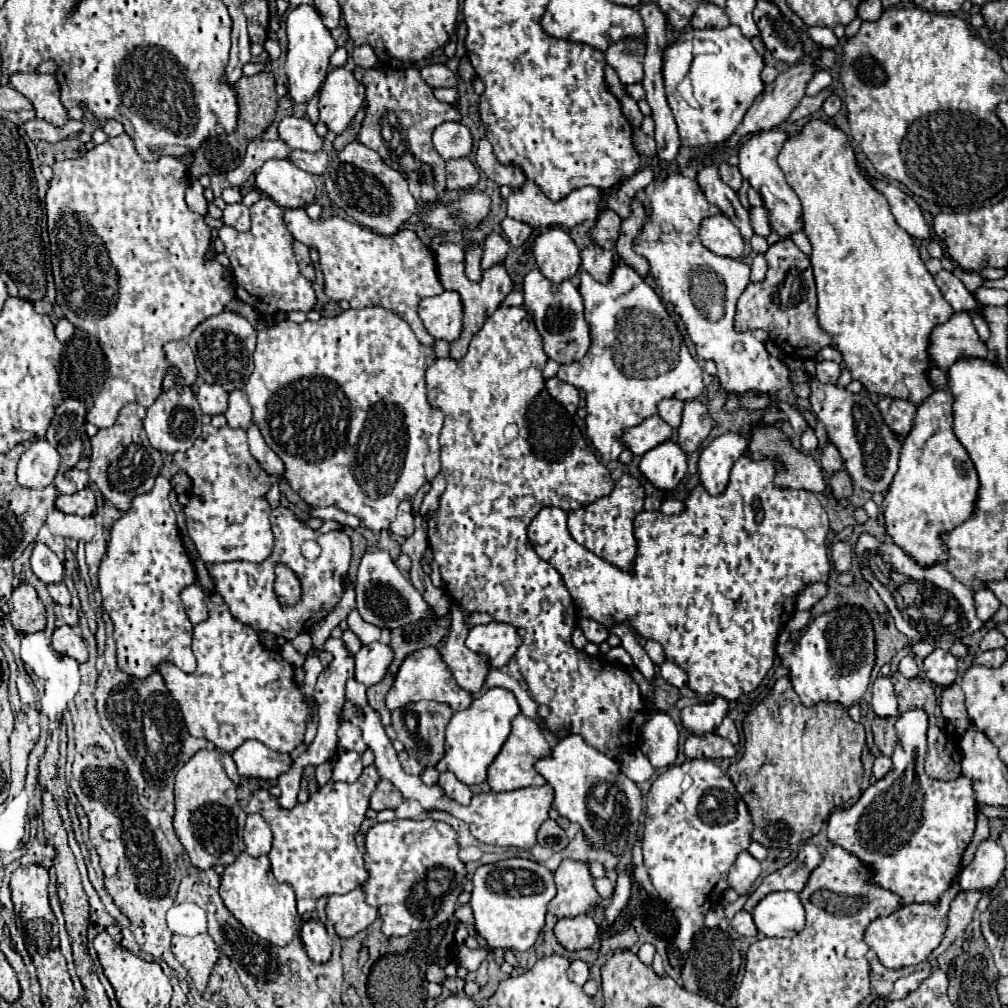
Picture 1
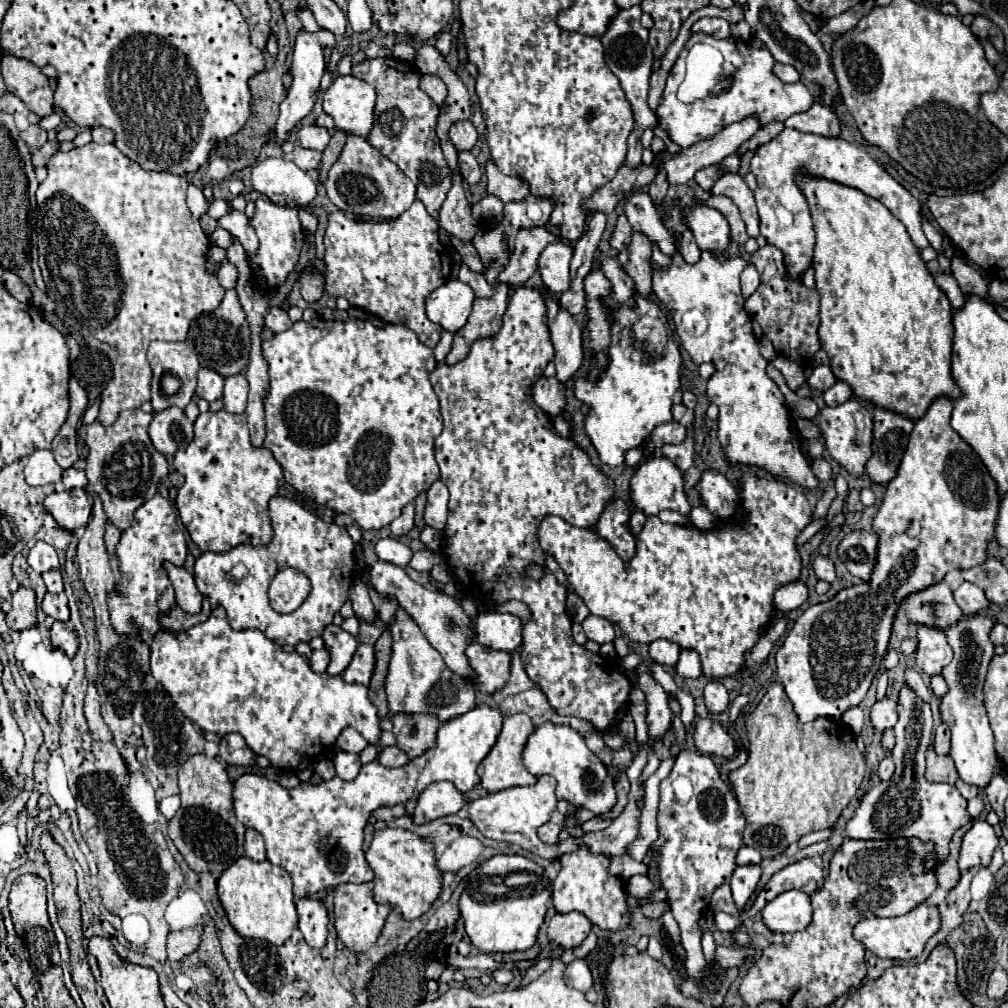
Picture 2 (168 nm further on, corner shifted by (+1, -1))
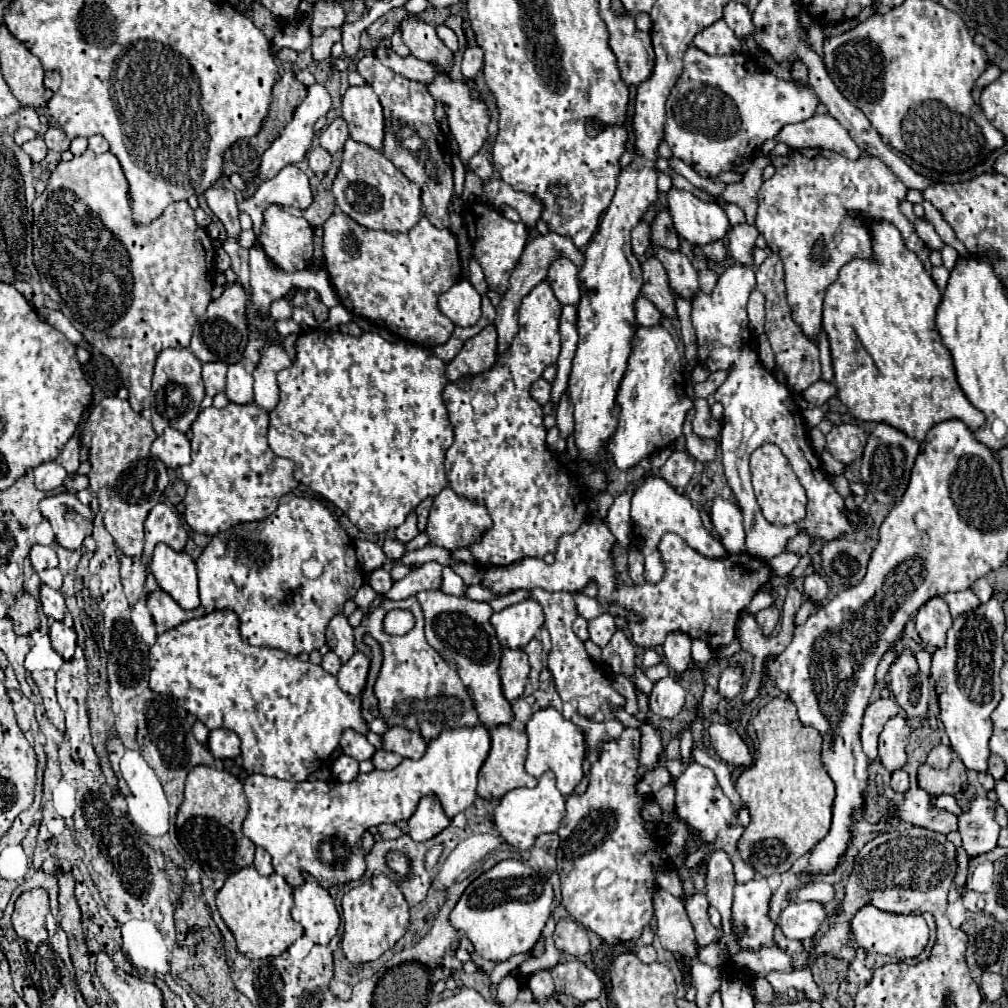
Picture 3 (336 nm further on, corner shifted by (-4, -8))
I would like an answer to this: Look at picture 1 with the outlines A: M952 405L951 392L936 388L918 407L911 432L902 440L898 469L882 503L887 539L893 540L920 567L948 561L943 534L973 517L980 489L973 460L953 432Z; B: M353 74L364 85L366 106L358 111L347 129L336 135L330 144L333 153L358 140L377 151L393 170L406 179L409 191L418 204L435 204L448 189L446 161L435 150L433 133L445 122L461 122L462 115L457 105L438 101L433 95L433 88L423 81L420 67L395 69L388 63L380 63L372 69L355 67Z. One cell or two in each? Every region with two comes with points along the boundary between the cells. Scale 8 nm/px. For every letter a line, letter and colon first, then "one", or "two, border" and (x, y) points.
A: one
B: two, border (365, 108), (362, 123), (357, 133), (358, 139)

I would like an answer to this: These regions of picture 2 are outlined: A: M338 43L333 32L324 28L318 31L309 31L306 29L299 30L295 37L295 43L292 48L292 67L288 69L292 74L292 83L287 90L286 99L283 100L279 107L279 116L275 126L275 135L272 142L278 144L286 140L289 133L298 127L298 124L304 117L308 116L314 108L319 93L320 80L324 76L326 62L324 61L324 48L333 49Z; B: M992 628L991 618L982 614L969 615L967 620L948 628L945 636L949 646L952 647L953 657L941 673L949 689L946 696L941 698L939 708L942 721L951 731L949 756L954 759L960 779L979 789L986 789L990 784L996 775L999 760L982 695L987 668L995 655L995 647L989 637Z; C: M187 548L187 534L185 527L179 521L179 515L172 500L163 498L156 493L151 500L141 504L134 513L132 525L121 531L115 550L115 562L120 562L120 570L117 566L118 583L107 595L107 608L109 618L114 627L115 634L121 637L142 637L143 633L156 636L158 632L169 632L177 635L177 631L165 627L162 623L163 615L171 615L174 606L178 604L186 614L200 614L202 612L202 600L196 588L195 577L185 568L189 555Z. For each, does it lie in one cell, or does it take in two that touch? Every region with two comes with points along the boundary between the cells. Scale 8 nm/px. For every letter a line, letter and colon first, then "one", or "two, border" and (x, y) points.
A: one
B: one
C: two, border (184, 567), (178, 567), (168, 562), (163, 565), (177, 603)

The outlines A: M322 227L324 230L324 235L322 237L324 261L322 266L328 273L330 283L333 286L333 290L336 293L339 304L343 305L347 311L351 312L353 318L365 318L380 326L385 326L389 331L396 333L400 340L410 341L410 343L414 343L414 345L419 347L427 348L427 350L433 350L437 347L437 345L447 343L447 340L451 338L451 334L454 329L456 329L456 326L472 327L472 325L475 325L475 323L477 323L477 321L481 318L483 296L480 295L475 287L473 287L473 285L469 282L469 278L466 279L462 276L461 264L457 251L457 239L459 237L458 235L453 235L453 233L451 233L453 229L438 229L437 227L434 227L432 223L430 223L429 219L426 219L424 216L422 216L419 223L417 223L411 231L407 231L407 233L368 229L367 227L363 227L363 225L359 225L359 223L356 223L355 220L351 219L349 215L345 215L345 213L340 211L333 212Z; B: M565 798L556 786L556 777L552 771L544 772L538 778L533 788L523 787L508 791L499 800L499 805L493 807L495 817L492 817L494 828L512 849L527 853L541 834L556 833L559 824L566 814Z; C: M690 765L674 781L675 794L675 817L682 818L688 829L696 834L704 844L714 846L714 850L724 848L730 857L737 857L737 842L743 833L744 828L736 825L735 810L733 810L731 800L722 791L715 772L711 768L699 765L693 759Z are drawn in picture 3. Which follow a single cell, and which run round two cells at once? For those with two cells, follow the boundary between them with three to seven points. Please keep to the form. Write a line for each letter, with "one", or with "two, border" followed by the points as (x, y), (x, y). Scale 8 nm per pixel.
A: two, border (463, 277), (448, 288), (438, 298), (437, 302), (438, 308), (455, 326)
B: one
C: one

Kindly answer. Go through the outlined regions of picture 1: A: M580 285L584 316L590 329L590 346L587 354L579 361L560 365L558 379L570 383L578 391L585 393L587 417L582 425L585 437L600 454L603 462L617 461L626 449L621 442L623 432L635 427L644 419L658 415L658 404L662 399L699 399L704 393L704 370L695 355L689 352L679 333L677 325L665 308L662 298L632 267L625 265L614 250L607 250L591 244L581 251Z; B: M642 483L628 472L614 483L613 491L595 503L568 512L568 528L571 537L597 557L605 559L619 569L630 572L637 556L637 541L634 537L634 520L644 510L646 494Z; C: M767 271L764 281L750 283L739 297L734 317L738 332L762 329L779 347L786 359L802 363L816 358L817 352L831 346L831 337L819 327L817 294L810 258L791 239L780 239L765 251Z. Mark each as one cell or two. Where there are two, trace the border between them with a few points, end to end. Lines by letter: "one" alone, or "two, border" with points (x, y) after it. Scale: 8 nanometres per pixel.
A: two, border (617, 259), (607, 283), (601, 283), (588, 272), (581, 271)
B: one
C: one

